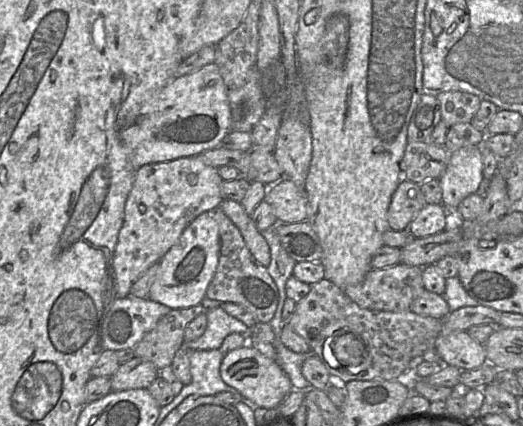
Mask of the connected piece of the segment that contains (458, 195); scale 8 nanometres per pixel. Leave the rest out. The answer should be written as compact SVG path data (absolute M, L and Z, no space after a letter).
M468 145L449 153L449 162L439 183L442 189L441 204L450 215L464 198L482 189L485 182L483 153L481 145Z

